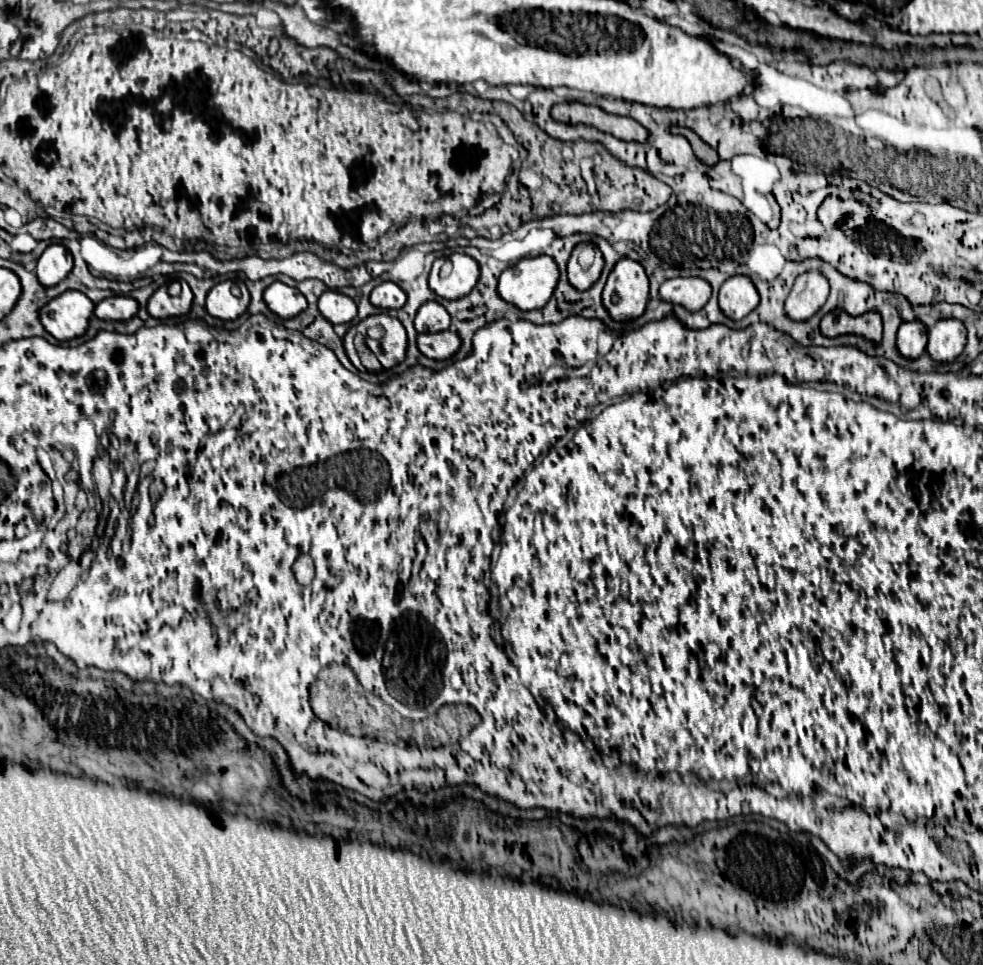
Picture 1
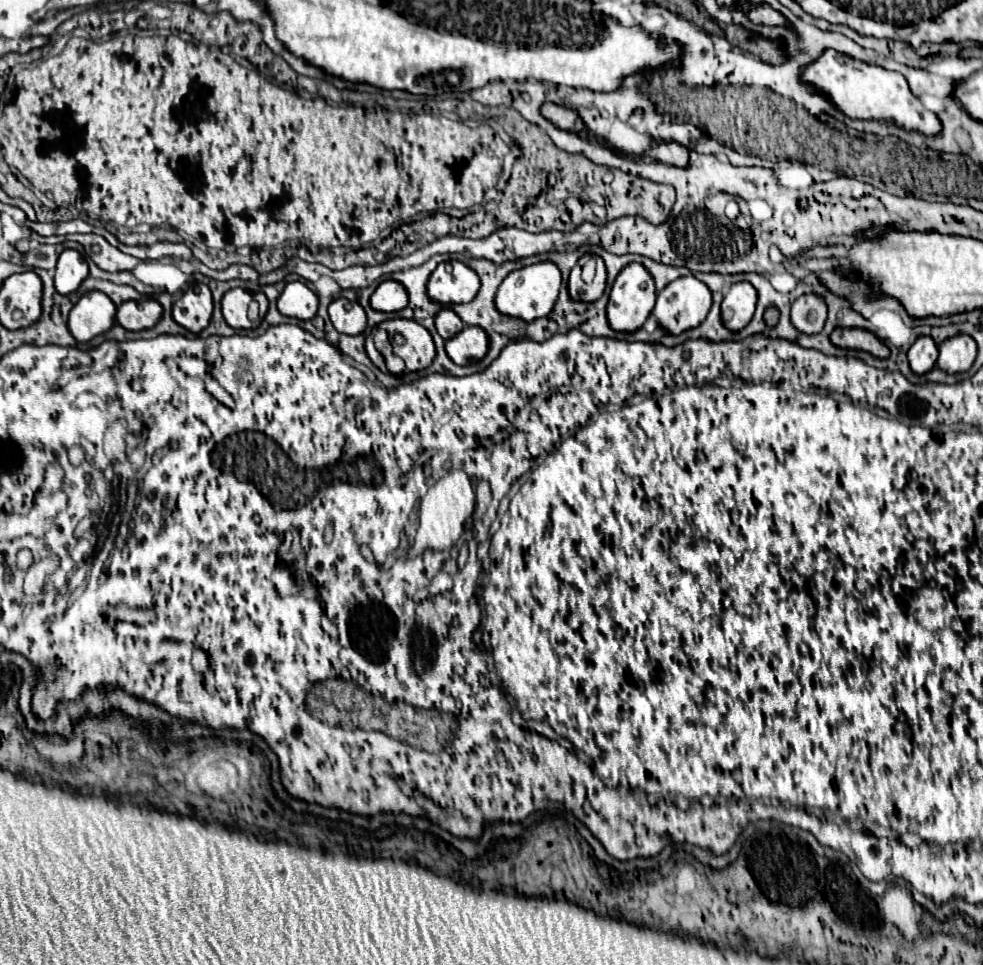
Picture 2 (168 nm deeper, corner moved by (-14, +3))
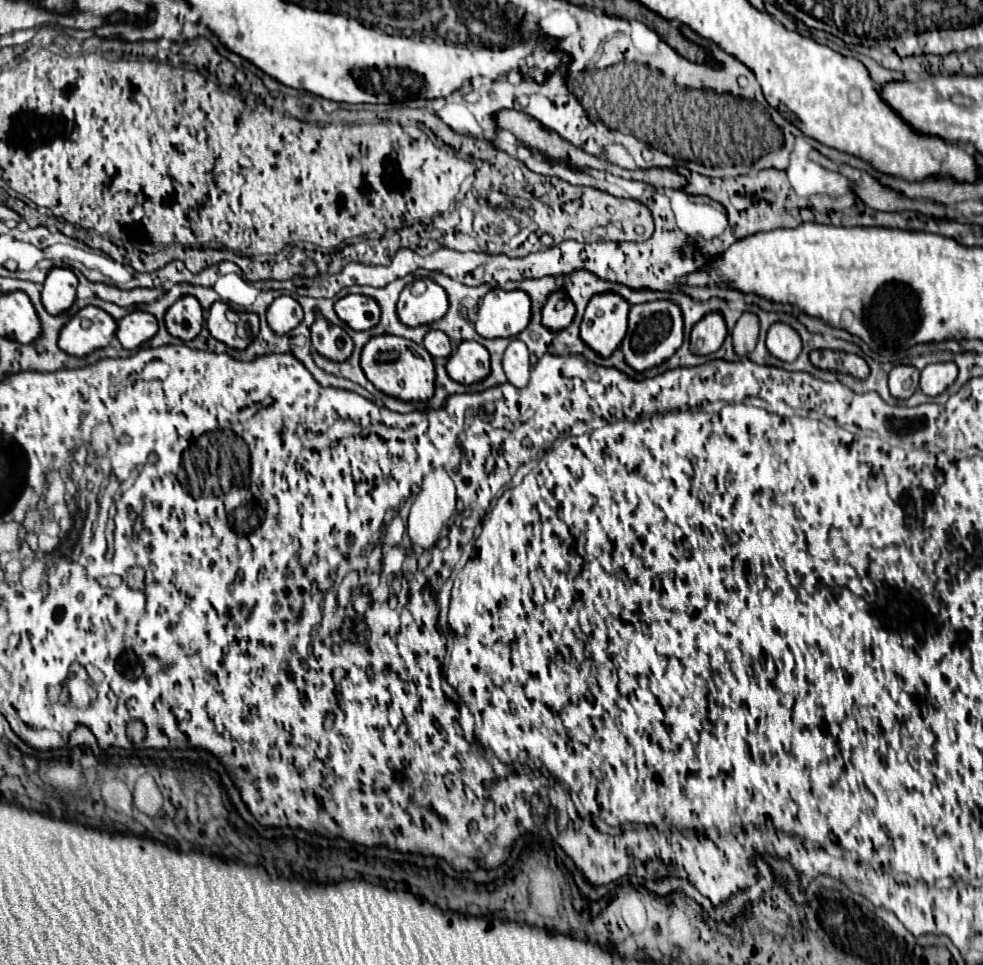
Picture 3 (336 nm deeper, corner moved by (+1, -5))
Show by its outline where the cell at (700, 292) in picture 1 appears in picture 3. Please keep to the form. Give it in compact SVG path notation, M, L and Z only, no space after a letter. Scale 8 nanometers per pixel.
M655 300L655 302L645 302L629 308L629 326L627 334L619 346L623 352L625 362L635 370L635 372L645 372L653 366L661 366L665 360L669 360L677 348L683 342L683 314L681 308L669 300Z

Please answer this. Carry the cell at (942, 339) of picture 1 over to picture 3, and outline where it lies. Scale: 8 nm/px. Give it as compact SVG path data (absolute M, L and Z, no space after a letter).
M953 362L943 364L929 364L921 372L919 388L927 396L939 396L947 386L951 386L957 378L957 366Z

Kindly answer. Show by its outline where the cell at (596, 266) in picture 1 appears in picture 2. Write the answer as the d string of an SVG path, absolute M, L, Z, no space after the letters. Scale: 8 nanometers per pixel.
M584 254L578 264L574 266L572 274L570 274L570 282L568 282L568 290L572 294L572 298L582 300L582 302L594 302L602 296L604 288L606 288L606 264L600 256L596 256L596 276L592 280L592 284L586 284L582 280L582 266L592 258L592 254Z

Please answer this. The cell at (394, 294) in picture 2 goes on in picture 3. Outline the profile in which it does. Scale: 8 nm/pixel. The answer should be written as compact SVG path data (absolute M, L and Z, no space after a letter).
M343 296L333 306L335 314L353 330L369 330L379 322L379 306L367 296Z

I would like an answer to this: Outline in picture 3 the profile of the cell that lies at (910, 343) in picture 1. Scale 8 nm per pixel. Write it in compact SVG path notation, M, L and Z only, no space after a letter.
M895 366L889 372L889 392L899 400L907 400L919 386L919 372L913 366Z

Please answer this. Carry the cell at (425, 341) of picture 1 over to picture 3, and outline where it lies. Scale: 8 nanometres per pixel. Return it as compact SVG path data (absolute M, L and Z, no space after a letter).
M461 342L447 360L447 372L459 384L477 384L491 372L489 352L479 342Z

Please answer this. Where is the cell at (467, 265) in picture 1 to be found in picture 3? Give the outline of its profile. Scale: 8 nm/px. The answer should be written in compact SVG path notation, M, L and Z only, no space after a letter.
M425 280L425 284L427 284L427 292L421 296L413 296L409 292L409 286L405 286L397 302L397 318L409 328L437 322L439 318L445 316L449 308L445 290L431 280Z

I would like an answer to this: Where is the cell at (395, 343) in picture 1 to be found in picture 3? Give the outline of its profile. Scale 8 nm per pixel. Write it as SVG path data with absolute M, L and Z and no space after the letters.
M377 336L371 338L360 356L360 366L365 376L373 382L377 390L381 390L387 396L393 396L403 402L423 402L429 400L435 392L435 366L433 358L429 358L429 352L405 338L399 336Z

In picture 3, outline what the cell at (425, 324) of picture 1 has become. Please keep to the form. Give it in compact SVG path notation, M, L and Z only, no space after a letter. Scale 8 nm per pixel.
M429 330L425 340L423 340L423 346L433 358L447 358L453 350L447 334L441 330Z

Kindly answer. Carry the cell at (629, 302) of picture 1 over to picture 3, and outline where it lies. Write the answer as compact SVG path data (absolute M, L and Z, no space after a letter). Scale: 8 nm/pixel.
M613 292L593 296L579 326L581 340L599 356L611 356L625 336L627 314L629 304L621 296Z

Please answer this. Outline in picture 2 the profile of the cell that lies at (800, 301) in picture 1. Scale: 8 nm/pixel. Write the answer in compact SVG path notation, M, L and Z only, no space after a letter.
M802 294L792 304L792 312L790 312L792 324L802 334L816 334L816 332L820 332L824 322L826 322L826 316L828 316L828 304L818 294Z

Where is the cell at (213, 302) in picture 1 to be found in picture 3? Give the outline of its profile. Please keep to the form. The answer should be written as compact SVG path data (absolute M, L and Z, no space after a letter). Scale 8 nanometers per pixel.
M215 302L209 310L209 318L207 318L207 330L211 332L211 336L223 344L227 344L229 348L235 350L245 350L251 344L251 336L249 338L239 338L237 336L237 324L229 322L225 318L227 312L227 304L225 302Z

